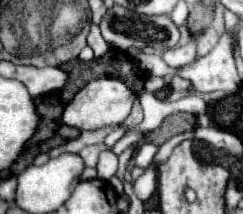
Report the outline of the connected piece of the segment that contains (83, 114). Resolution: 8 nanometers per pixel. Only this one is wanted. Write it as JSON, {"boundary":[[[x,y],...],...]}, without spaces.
{"boundary":[[[115,77],[93,79],[65,107],[65,111],[63,111],[63,123],[71,125],[71,127],[77,127],[81,131],[93,131],[93,129],[101,129],[101,127],[117,127],[131,113],[135,97],[137,95],[121,79],[115,79]]]}

